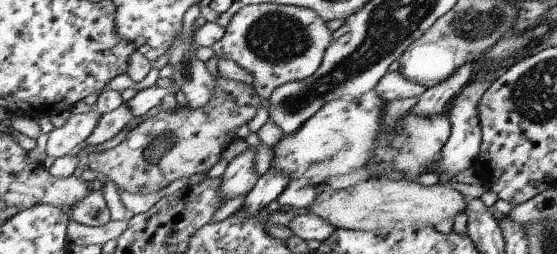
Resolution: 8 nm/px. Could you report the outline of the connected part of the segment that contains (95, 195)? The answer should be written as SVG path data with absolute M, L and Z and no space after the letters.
M101 190L87 192L85 197L77 200L70 207L70 223L80 223L84 226L102 226L109 221L109 210L105 206L105 200Z

